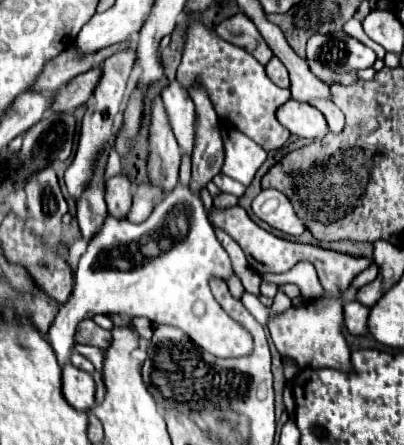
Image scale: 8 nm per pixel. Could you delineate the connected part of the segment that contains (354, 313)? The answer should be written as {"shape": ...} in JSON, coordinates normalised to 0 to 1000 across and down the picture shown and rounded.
{"shape":[[[881,674],[851,683],[851,733],[861,737],[866,751],[876,751],[876,755],[906,751],[906,742],[911,742],[911,733],[906,733],[911,701],[916,697],[906,688],[886,683]]]}

